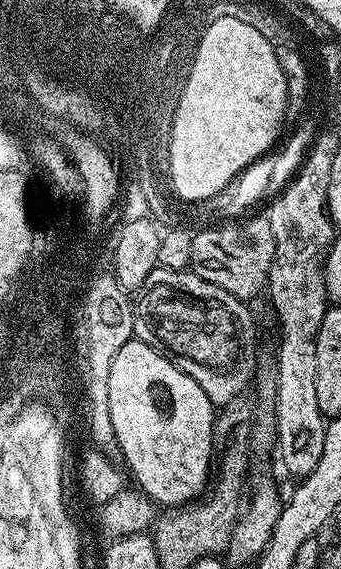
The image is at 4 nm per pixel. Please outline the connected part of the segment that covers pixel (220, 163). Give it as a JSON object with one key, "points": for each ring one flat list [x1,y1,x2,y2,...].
{"points":[[233,16,211,21,211,35,203,39,203,51,199,51,198,57,185,102,179,106,175,172,180,190,185,193,220,193,252,162,262,159,275,147,279,126,288,118,286,75,279,64,277,48,252,26]]}

